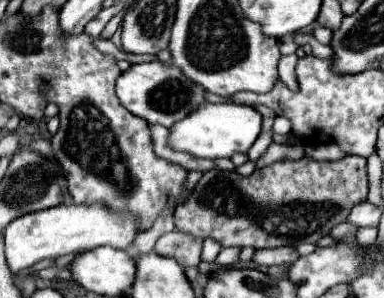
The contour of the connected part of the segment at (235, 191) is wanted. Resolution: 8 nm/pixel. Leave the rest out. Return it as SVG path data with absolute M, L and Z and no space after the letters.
M346 155L338 161L312 161L302 157L298 161L278 161L264 169L256 169L252 175L242 177L236 171L206 171L196 183L194 193L176 207L174 223L180 231L188 231L200 239L214 239L222 247L282 247L298 243L316 243L330 233L332 227L344 223L350 215L352 205L364 201L368 195L366 159Z

